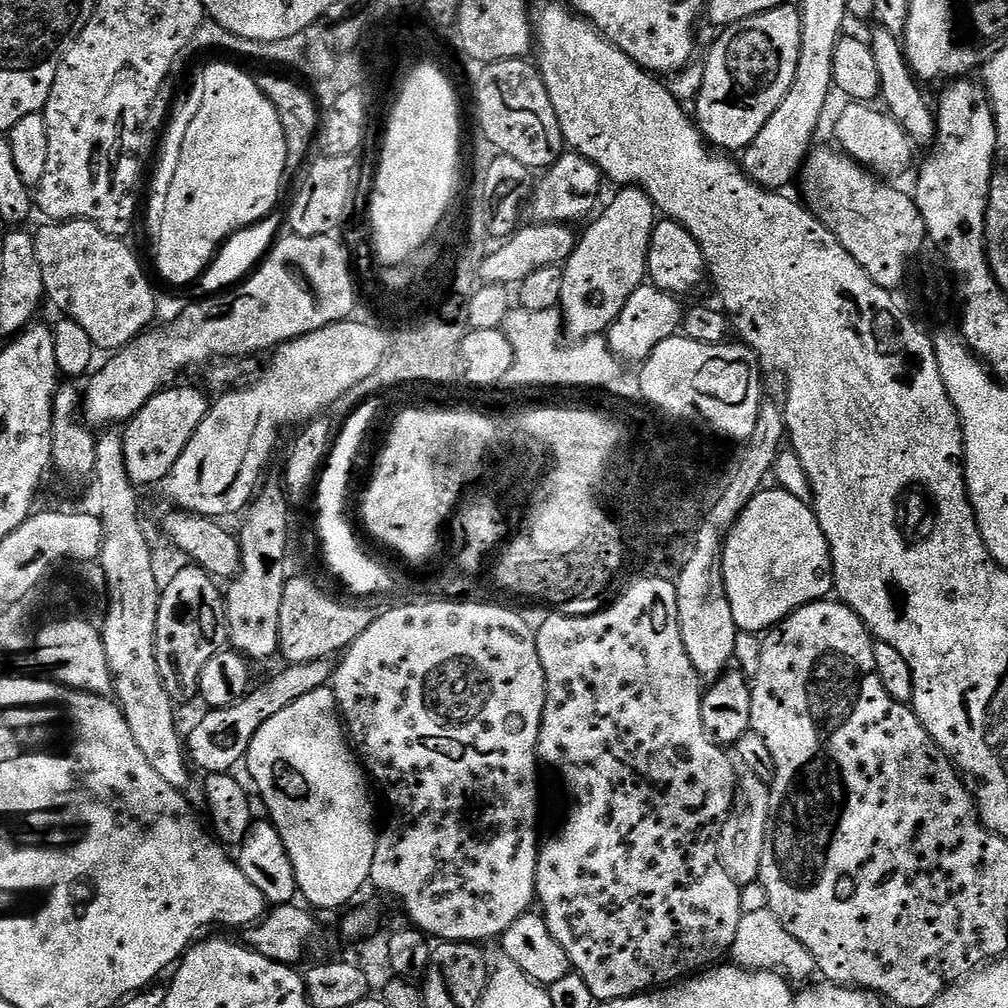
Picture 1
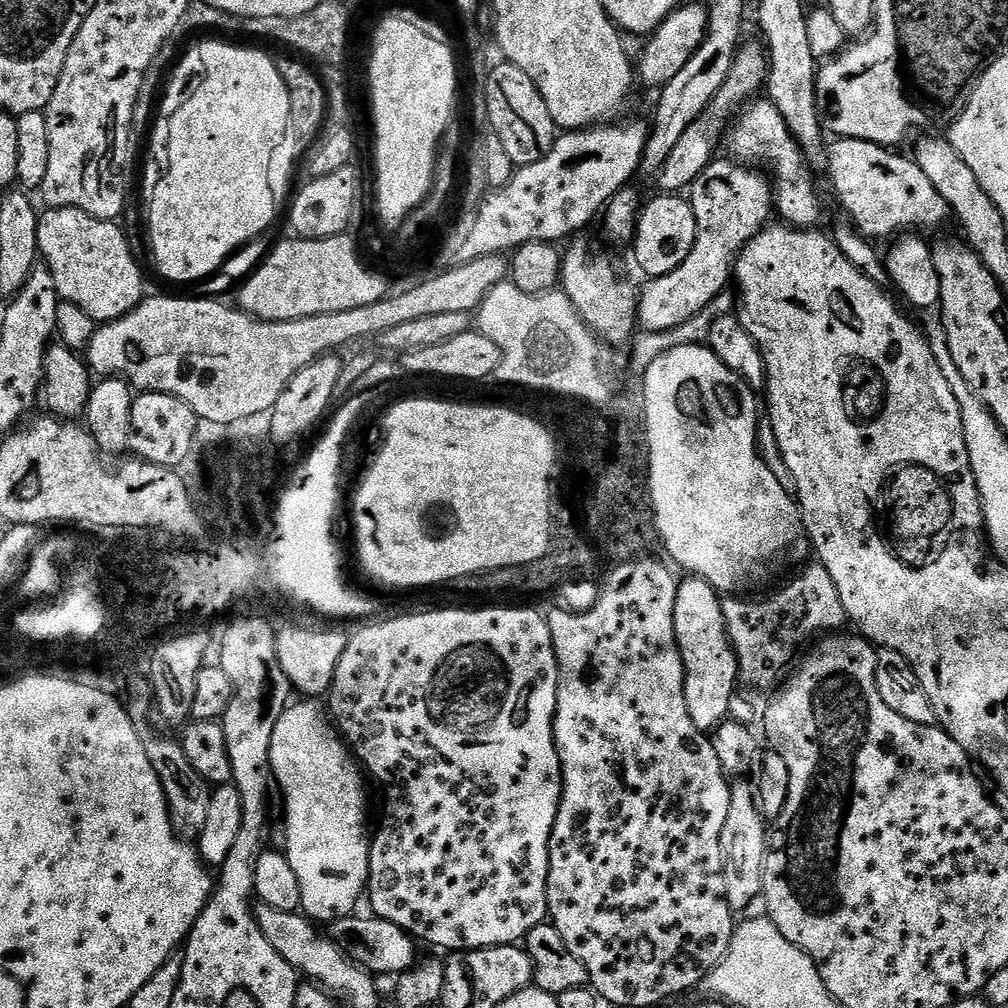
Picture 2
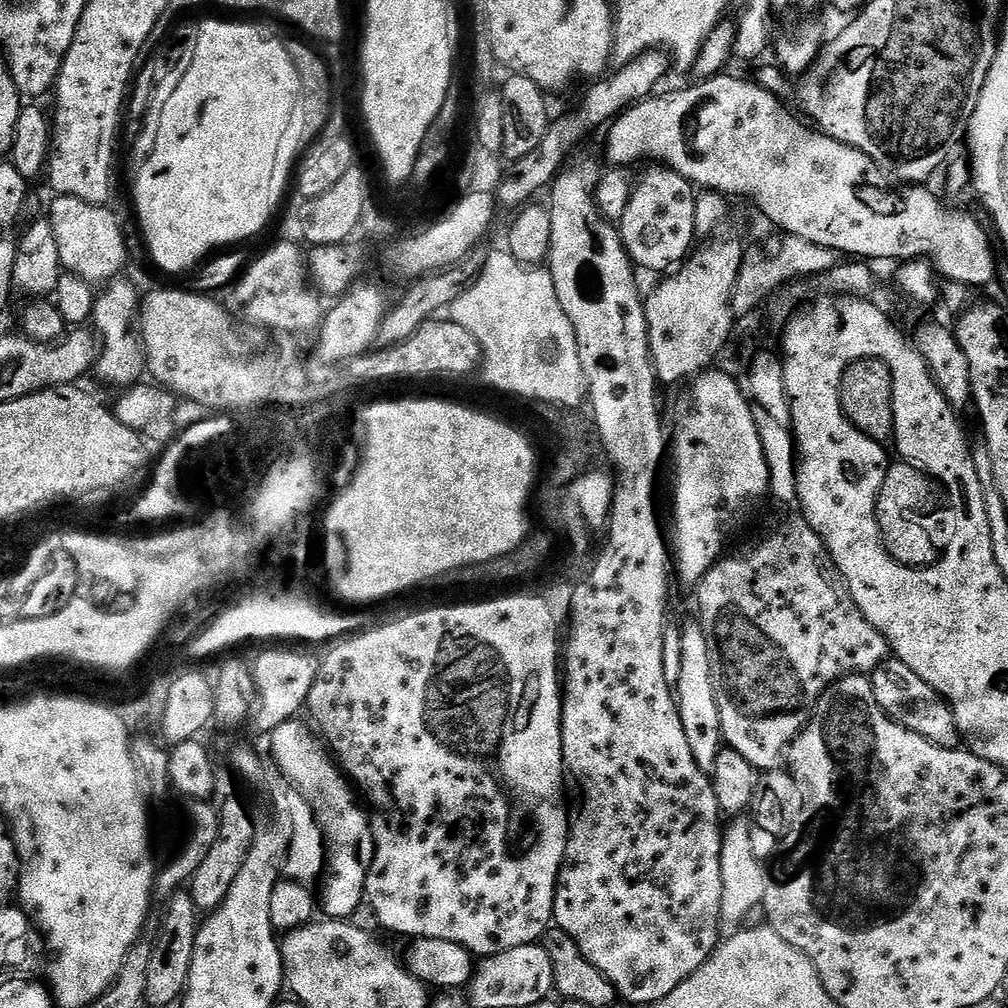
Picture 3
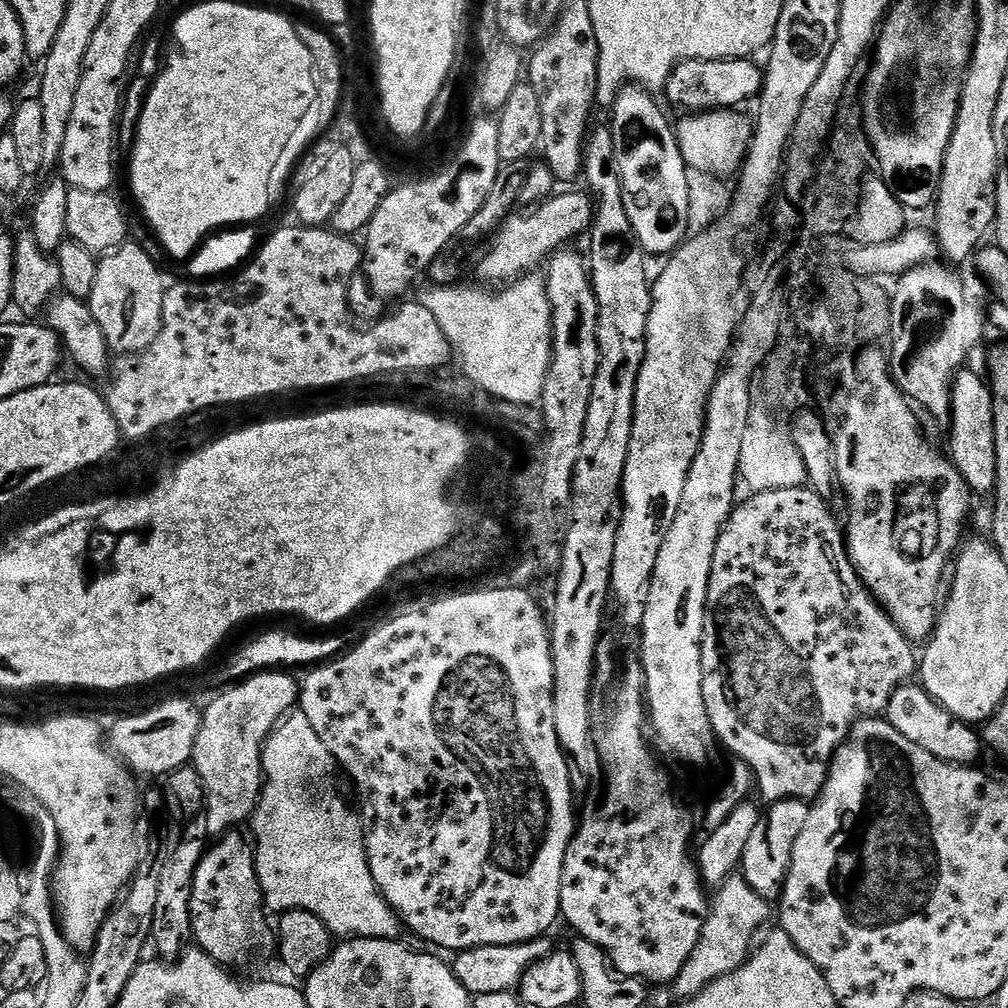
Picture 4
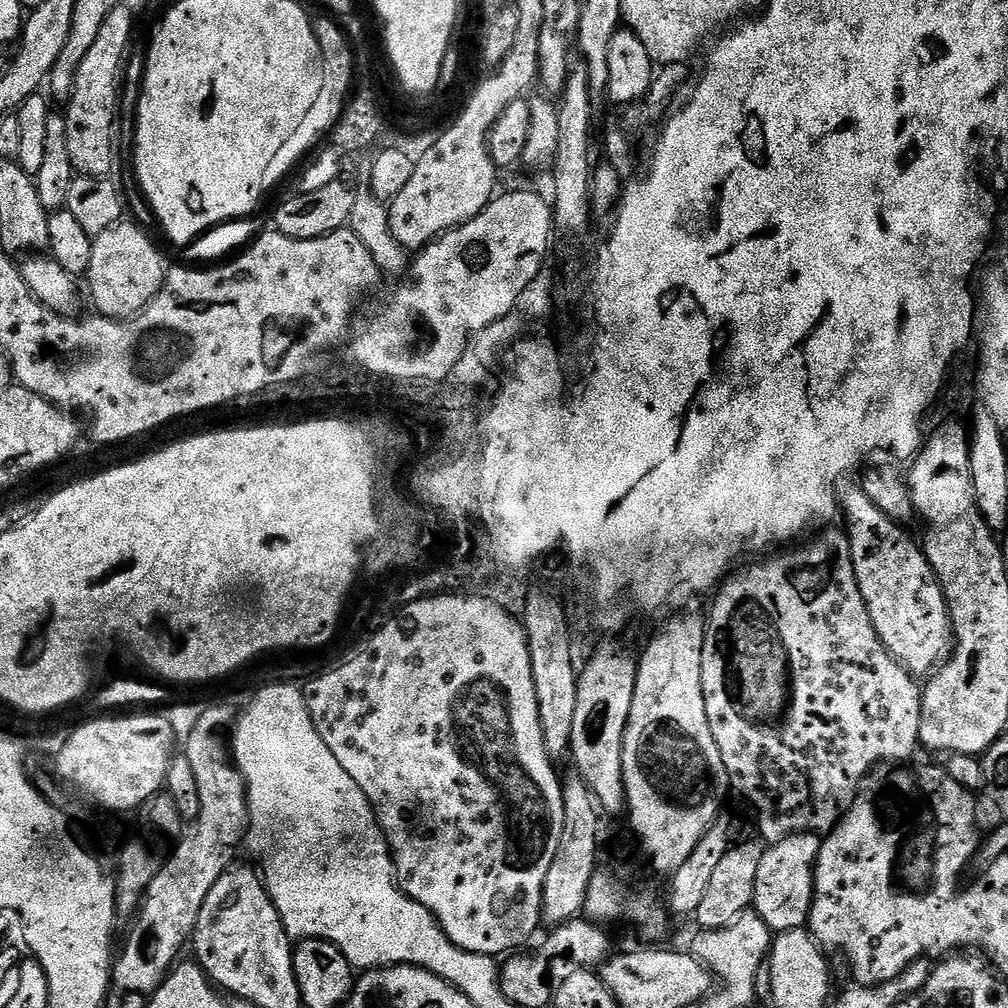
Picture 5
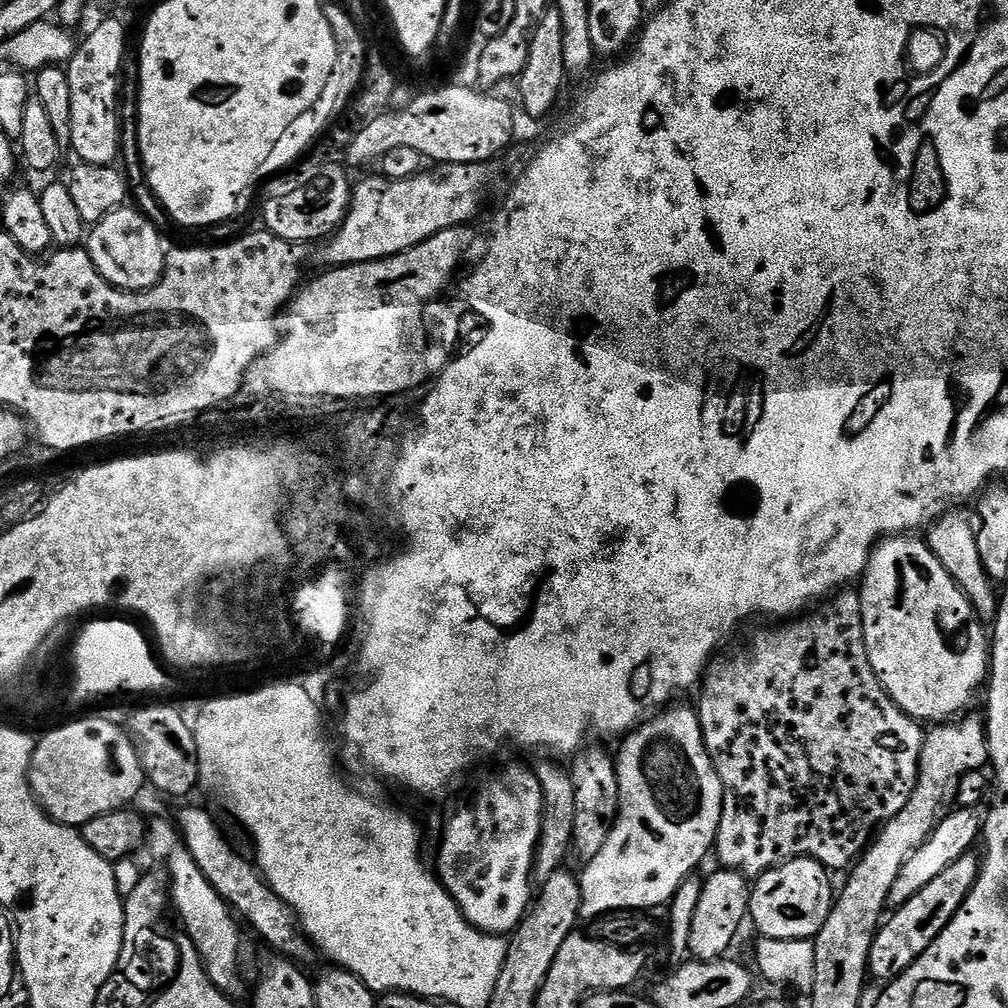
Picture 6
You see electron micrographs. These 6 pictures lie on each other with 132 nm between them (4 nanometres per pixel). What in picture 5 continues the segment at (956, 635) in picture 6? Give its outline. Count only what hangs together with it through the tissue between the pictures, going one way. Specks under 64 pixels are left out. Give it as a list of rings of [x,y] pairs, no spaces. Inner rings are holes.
[[[863,487],[843,489],[842,516],[848,523],[846,535],[850,542],[850,554],[854,562],[854,574],[858,578],[858,590],[862,590],[862,598],[866,602],[866,610],[870,610],[870,622],[874,622],[874,630],[878,638],[907,672],[917,678],[929,675],[949,655],[952,639],[952,623],[948,620],[948,603],[944,597],[942,586],[924,556],[923,547],[912,541],[905,525],[893,520],[864,493]]]

